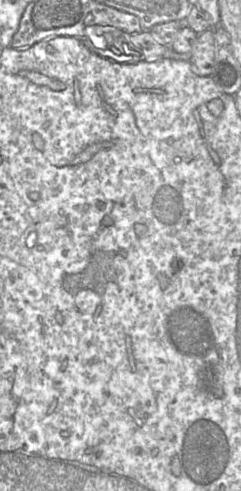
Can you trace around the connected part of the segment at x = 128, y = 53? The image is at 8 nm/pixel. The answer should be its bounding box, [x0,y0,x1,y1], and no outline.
[76,26,170,63]

